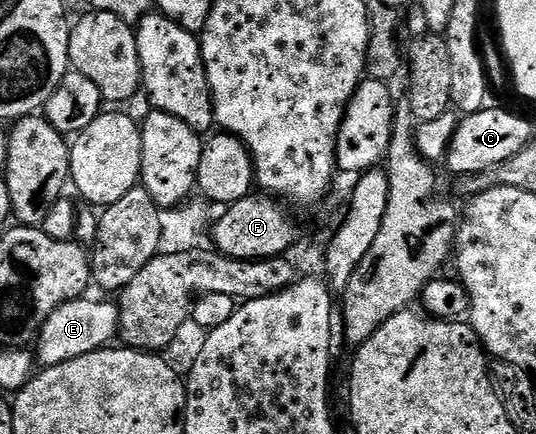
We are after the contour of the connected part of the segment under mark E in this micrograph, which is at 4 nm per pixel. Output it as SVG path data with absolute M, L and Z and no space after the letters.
M81 298L66 302L58 306L58 310L54 310L54 314L50 314L50 318L44 321L34 345L35 359L41 365L61 364L68 360L68 352L76 352L79 356L90 354L100 348L109 347L117 339L120 327L117 305L107 304L104 300L88 299Z

